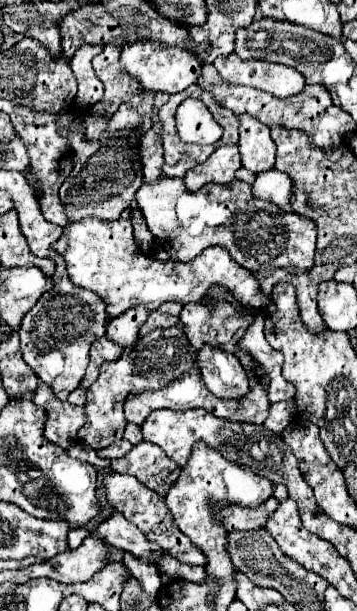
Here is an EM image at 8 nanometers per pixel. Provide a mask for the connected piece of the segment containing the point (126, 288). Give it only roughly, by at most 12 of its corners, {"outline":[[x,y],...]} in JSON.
{"outline":[[128,216],[84,218],[52,246],[74,286],[134,306],[202,302],[212,284],[264,310],[258,280],[220,246],[146,258]]}

